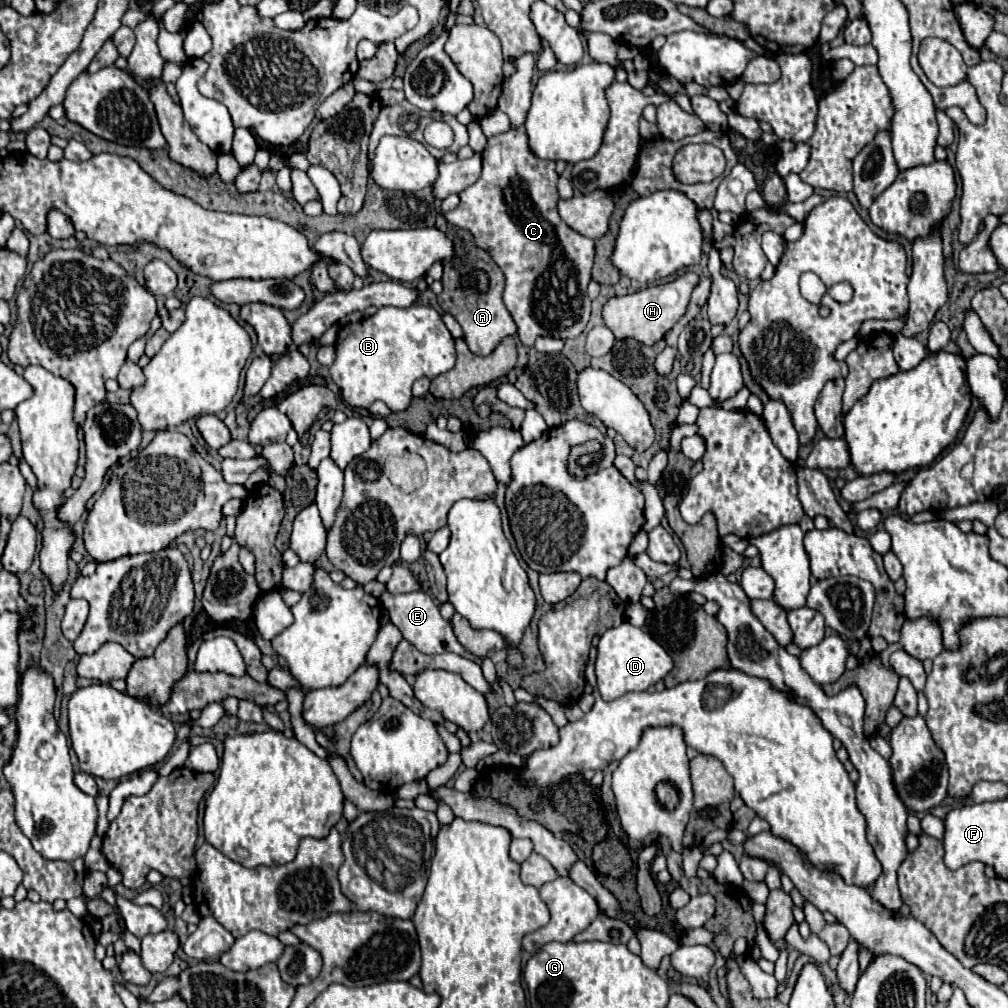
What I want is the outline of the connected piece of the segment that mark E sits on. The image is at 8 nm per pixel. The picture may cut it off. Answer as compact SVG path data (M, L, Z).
M384 592L380 596L380 602L382 606L386 608L388 616L390 616L390 622L402 632L402 636L412 642L420 652L424 654L444 654L444 652L454 652L454 654L460 654L464 658L472 658L472 654L468 654L458 642L456 642L456 636L452 634L452 626L440 616L440 610L438 610L438 604L426 594L426 592L408 592L408 594L400 594L400 596L394 596L394 594L388 594Z

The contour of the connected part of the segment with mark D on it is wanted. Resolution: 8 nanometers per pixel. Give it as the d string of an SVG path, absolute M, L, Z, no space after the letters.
M622 622L616 628L608 628L600 636L596 658L598 692L604 700L616 700L628 692L642 692L648 686L660 682L672 670L672 666L672 658L652 636L630 622Z

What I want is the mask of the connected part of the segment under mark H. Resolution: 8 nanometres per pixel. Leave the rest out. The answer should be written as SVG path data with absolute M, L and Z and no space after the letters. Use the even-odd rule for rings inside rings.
M686 272L684 276L662 284L662 286L650 286L646 290L628 294L628 296L620 296L620 298L612 298L608 300L608 304L602 310L604 322L606 326L614 332L616 338L636 338L638 342L644 344L654 344L660 338L664 338L664 334L678 322L678 318L686 312L688 302L690 302L690 294L696 288L696 284L700 282L698 274L694 272Z

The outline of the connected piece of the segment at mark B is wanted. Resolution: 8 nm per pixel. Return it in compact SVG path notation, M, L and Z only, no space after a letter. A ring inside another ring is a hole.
M422 304L408 308L384 306L374 316L340 328L330 376L346 404L370 408L372 402L382 400L392 412L400 412L410 406L410 390L418 378L426 376L432 380L448 372L454 360L454 338L434 308Z

